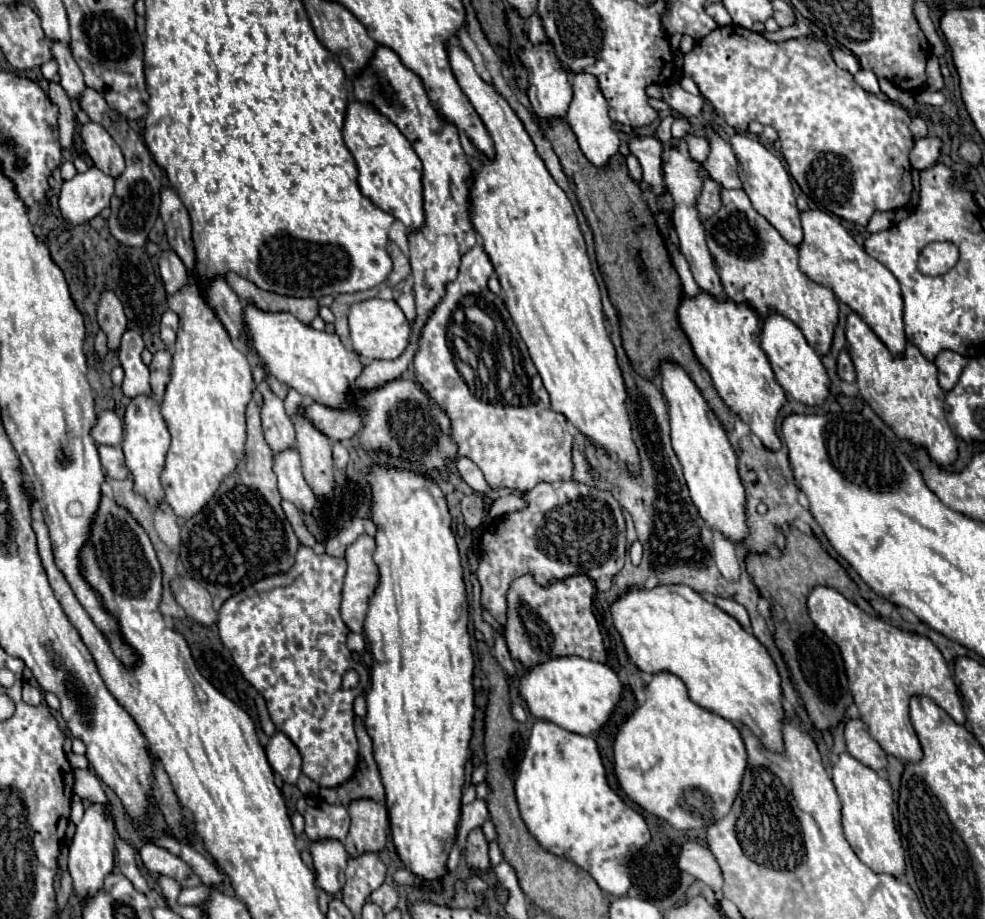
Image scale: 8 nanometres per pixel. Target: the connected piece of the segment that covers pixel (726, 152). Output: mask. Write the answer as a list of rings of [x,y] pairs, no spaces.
[[[707,125],[707,127],[703,127],[703,131],[705,131],[705,137],[707,137],[709,147],[711,147],[709,157],[705,159],[703,167],[709,171],[711,179],[721,183],[723,187],[739,189],[741,179],[737,175],[737,159],[733,155],[733,149],[713,127]]]

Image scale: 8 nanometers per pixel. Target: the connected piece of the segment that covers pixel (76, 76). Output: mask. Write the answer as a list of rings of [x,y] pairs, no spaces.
[[[53,43],[51,47],[53,57],[57,59],[59,65],[59,77],[61,77],[61,87],[65,89],[67,97],[73,101],[79,101],[83,91],[85,91],[85,81],[81,75],[81,69],[77,67],[75,59],[71,57],[71,51],[63,43]]]

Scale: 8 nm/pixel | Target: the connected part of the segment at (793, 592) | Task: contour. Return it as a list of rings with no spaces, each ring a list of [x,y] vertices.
[[[789,527],[789,533],[785,535],[785,549],[781,551],[781,555],[777,557],[777,559],[773,559],[769,553],[747,553],[747,557],[745,557],[745,565],[747,565],[747,573],[751,575],[751,579],[753,579],[753,583],[757,585],[757,589],[759,589],[759,593],[771,603],[771,619],[773,619],[773,625],[775,625],[775,643],[777,643],[777,647],[781,649],[781,653],[783,653],[783,657],[785,657],[785,663],[787,663],[787,667],[789,667],[789,671],[791,671],[791,677],[795,677],[795,681],[797,681],[797,685],[799,685],[799,695],[801,695],[801,699],[803,699],[803,703],[805,703],[805,709],[807,709],[807,713],[809,713],[809,717],[811,717],[811,721],[813,721],[813,725],[819,729],[819,731],[825,731],[825,729],[829,729],[829,727],[833,727],[833,725],[837,725],[841,719],[843,719],[843,715],[845,715],[845,709],[853,703],[853,697],[851,697],[851,693],[849,693],[849,689],[847,689],[847,677],[845,677],[845,671],[843,671],[843,661],[841,661],[841,671],[839,671],[839,649],[837,649],[837,645],[829,639],[829,637],[825,637],[821,631],[817,631],[815,627],[813,627],[813,623],[811,623],[811,619],[807,617],[807,607],[805,607],[805,599],[807,599],[807,595],[809,595],[809,591],[811,591],[811,587],[815,587],[815,585],[827,585],[827,587],[833,587],[833,589],[837,589],[841,595],[845,595],[849,601],[853,601],[855,605],[859,605],[861,609],[867,609],[867,613],[873,613],[873,615],[877,615],[875,611],[873,611],[873,607],[859,595],[859,591],[857,591],[857,585],[847,577],[847,573],[845,573],[845,569],[835,561],[835,559],[831,559],[829,555],[827,555],[827,551],[821,547],[821,543],[813,537],[813,535],[805,535],[805,533],[801,533],[797,527]]]

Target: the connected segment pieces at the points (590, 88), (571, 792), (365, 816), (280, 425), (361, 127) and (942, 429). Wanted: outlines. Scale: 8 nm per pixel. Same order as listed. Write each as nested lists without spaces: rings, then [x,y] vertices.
[[[581,71],[581,73],[573,75],[573,99],[571,99],[569,109],[567,109],[567,123],[571,125],[573,133],[577,135],[581,151],[585,153],[585,157],[593,165],[601,167],[601,165],[605,165],[609,161],[611,155],[617,153],[619,137],[613,131],[613,123],[611,123],[611,119],[607,115],[607,99],[599,91],[599,83],[591,73]]]
[[[537,721],[531,729],[529,745],[515,779],[515,793],[521,817],[529,833],[547,851],[553,851],[555,855],[567,855],[569,861],[589,871],[605,893],[615,897],[627,893],[627,889],[632,886],[627,873],[627,859],[639,849],[643,849],[651,835],[645,819],[635,813],[629,805],[625,805],[623,799],[607,785],[601,755],[593,737],[565,731],[551,721]]]
[[[369,799],[353,801],[349,805],[351,829],[345,839],[345,849],[349,857],[359,857],[363,853],[379,853],[387,843],[389,817],[383,803]]]
[[[259,383],[257,389],[265,395],[265,403],[261,409],[261,421],[263,421],[263,433],[265,433],[265,441],[267,445],[275,451],[281,453],[285,449],[293,449],[297,439],[295,439],[295,427],[291,417],[285,413],[283,409],[283,401],[277,399],[267,383]]]
[[[349,103],[343,127],[343,139],[357,163],[357,183],[365,197],[369,197],[379,209],[391,213],[407,227],[407,233],[415,233],[425,223],[423,211],[423,183],[421,183],[421,159],[413,151],[411,143],[389,123],[383,115],[377,115],[365,103]]]
[[[853,311],[847,317],[845,335],[847,351],[857,373],[859,393],[869,407],[895,431],[897,437],[907,439],[915,447],[925,447],[935,463],[943,467],[951,465],[957,459],[957,443],[945,419],[945,391],[937,383],[935,363],[925,359],[911,341],[907,341],[903,357],[895,357],[869,329],[869,325]]]

